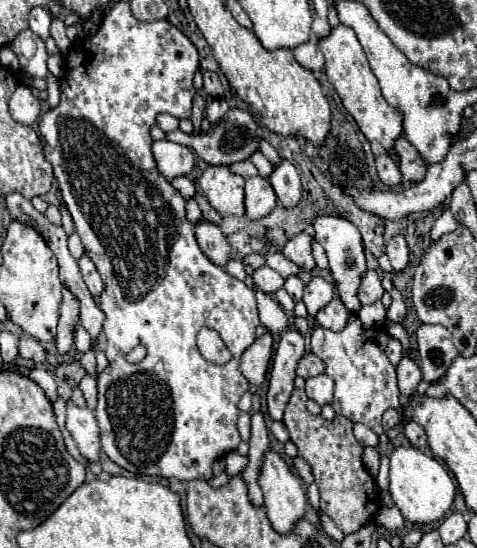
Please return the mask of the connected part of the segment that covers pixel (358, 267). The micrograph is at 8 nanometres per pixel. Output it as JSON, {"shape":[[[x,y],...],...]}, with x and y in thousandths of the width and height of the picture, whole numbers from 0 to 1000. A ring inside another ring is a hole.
{"shape":[[[665,394],[660,405],[656,405],[656,416],[660,416],[660,438],[686,460],[690,493],[694,493],[694,500],[702,507],[711,544],[736,566],[736,573],[748,573],[757,566],[757,555],[748,547],[748,526],[753,526],[753,515],[757,515],[757,500],[769,493],[753,420],[732,401],[723,401],[715,394]]]}

